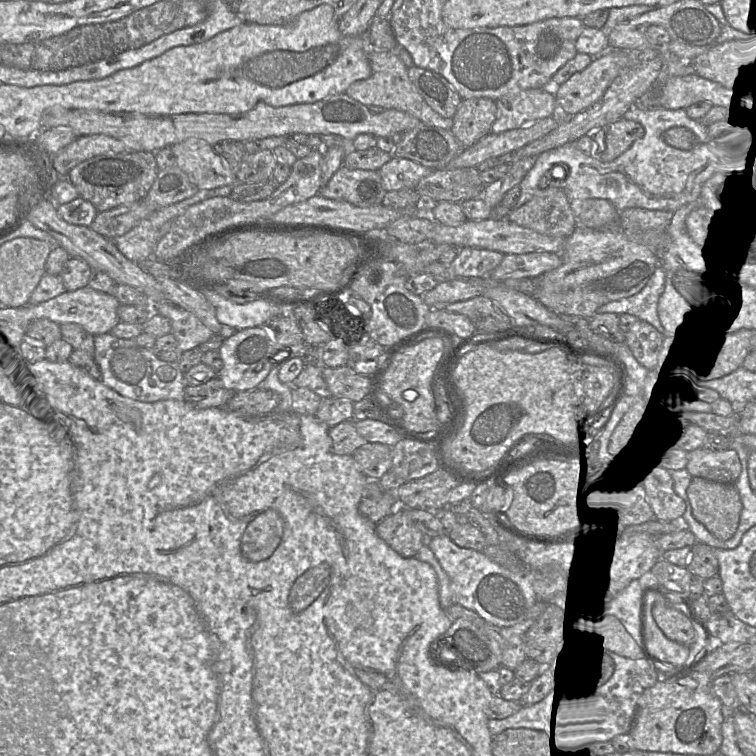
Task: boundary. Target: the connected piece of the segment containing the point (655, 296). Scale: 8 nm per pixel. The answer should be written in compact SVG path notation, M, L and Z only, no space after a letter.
M658 265L640 292L631 297L609 302L599 307L597 313L630 314L663 332L658 316L658 303L665 290L665 279L665 270Z

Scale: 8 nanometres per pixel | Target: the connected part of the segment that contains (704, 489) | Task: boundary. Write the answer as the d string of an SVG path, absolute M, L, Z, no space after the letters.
M693 477L687 488L694 518L713 536L727 541L735 534L742 501L735 485Z

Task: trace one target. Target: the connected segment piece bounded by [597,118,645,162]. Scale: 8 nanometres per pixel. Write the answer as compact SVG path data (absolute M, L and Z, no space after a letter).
M620 118L606 127L606 149L597 155L602 161L611 162L644 136L645 128L632 120Z

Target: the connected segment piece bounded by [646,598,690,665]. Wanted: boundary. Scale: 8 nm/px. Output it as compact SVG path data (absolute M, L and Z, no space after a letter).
M651 598L646 609L646 644L649 652L667 665L683 665L690 655L690 647L669 640L658 627L653 607L655 599Z

